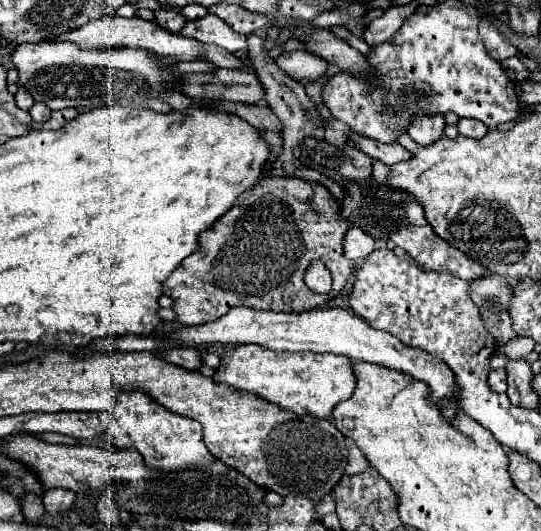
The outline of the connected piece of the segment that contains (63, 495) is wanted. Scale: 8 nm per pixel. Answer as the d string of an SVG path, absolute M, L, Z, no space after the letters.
M49 489L43 495L43 507L49 515L57 515L61 511L71 509L73 501L75 501L75 493L69 489Z

